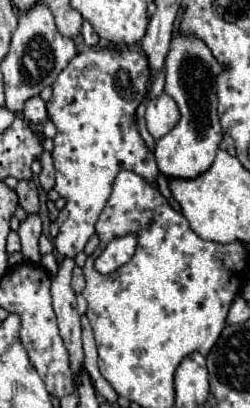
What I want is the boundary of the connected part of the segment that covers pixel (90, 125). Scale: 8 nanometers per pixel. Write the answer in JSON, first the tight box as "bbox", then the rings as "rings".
{"bbox":[46,50,158,258],"rings":[[[84,50],[58,74],[52,84],[52,98],[46,104],[48,116],[58,134],[54,138],[56,192],[66,200],[56,224],[60,228],[54,246],[60,256],[74,258],[94,234],[94,224],[110,196],[112,180],[120,170],[132,170],[156,182],[158,166],[154,154],[138,134],[134,112],[146,94],[150,72],[146,56],[136,50]]]}

